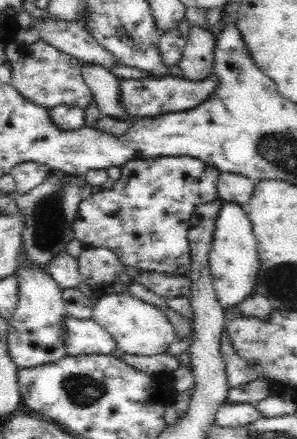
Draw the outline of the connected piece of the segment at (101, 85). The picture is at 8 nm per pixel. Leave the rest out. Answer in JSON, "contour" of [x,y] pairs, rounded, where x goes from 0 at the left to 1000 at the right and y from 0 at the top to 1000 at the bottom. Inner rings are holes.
{"contour":[[[269,141],[269,169],[286,191],[316,216],[316,235],[337,251],[337,264],[374,267],[397,276],[451,276],[451,269],[428,264],[407,246],[401,226],[401,180],[350,155],[340,146]]]}

